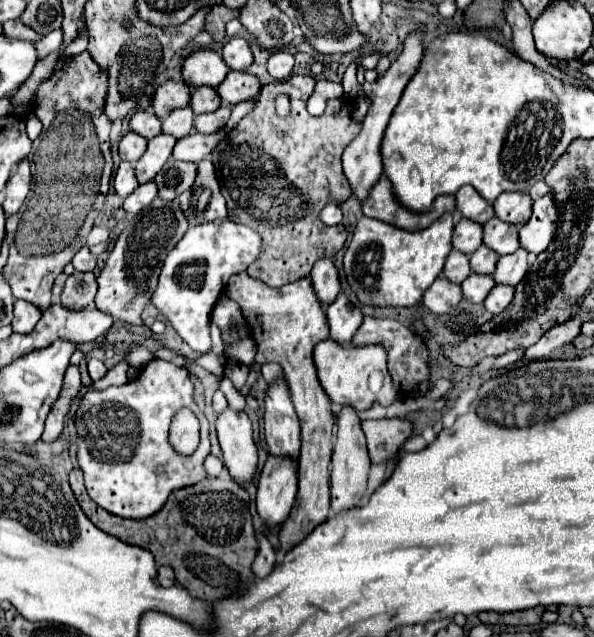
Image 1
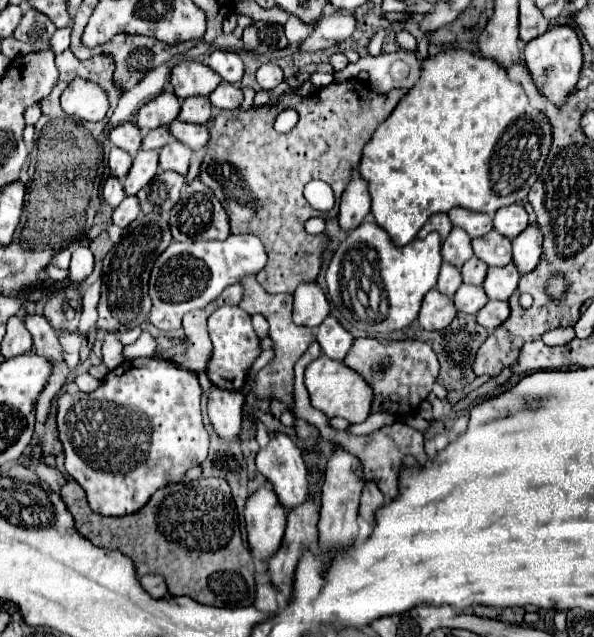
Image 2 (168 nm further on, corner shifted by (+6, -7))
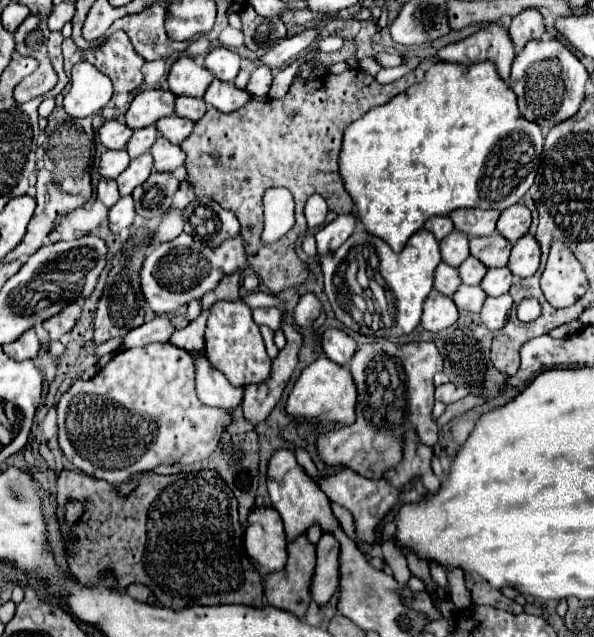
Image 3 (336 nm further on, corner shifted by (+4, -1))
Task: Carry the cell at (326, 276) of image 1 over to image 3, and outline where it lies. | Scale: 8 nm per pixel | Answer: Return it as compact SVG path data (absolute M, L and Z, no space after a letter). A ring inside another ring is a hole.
M306 293L300 297L300 301L294 309L294 323L298 327L312 327L312 323L318 319L320 311L322 311L320 301L312 293Z

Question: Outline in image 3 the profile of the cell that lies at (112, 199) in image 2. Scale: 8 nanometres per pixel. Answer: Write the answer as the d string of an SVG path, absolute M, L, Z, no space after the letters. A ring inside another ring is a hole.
M102 179L96 187L96 199L100 199L106 207L112 207L120 195L118 195L118 187L116 187L116 181L112 179Z

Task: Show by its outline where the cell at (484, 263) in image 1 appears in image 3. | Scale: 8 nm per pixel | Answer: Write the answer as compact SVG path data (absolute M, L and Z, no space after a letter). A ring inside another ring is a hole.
M472 255L458 267L458 273L460 273L460 279L462 279L464 285L480 285L480 281L486 275L486 271L488 269Z

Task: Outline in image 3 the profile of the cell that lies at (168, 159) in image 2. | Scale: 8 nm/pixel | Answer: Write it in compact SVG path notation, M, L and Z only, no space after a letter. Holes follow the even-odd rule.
M158 137L158 141L150 147L150 153L154 157L154 171L168 171L172 173L174 169L184 165L184 155L178 145L172 145L164 137Z

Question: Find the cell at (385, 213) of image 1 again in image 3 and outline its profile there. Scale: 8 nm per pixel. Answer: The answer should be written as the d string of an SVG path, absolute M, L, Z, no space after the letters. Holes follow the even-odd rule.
M444 215L444 217L432 217L430 221L426 221L426 225L424 225L430 233L434 233L434 237L440 241L440 239L444 239L450 231L452 231L452 221L450 221L450 217L448 215Z

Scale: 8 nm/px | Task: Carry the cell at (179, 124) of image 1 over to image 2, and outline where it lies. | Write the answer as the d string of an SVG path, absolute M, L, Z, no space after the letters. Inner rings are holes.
M168 127L152 129L152 131L146 133L144 143L142 143L142 149L146 149L146 151L150 151L150 149L160 149L160 147L164 147L164 143L168 143L168 139L172 139L172 133L168 131Z

